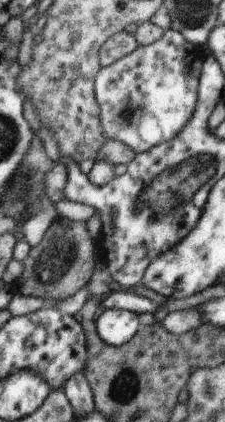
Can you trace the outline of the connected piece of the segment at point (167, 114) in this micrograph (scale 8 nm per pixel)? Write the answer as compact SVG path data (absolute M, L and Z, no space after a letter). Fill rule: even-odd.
M166 30L164 36L110 66L102 66L95 78L95 99L106 140L120 141L135 154L174 140L194 116L203 62L208 49L189 43L184 35Z

